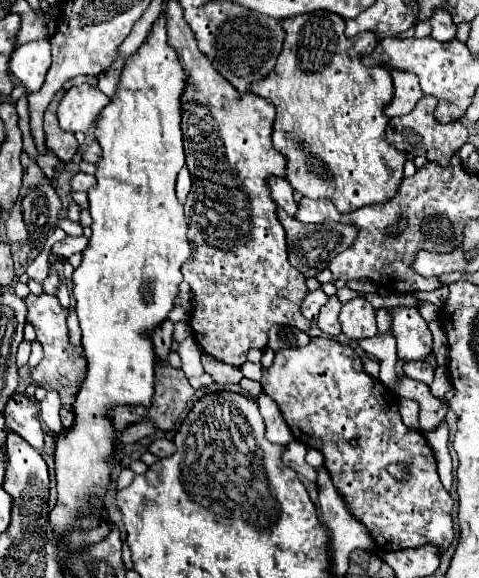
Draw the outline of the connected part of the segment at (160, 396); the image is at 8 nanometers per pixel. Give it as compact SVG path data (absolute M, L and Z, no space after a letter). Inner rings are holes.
M169 364L155 368L155 396L149 408L115 408L115 428L127 428L127 424L141 422L143 418L153 420L161 430L173 430L181 414L189 408L195 398L195 390L189 384L183 370L175 370Z

